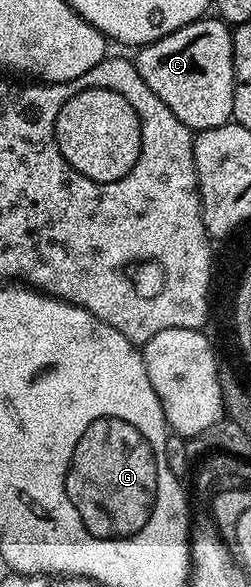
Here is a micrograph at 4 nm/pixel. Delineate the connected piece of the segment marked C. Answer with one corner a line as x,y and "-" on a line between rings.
204,16
156,42
142,47
134,59
141,80
165,100
165,104
192,131
224,126
232,121
235,65
232,27
218,16

